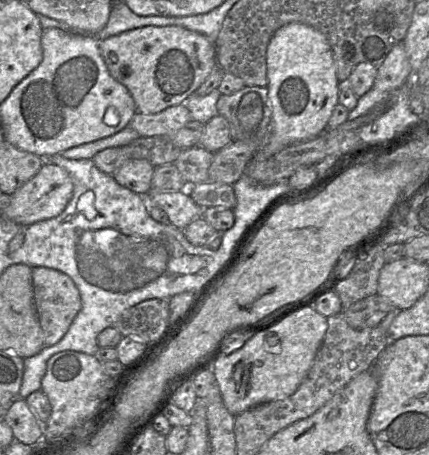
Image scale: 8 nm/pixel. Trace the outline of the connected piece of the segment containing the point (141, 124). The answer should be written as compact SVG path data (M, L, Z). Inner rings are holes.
M181 103L157 114L141 114L136 112L128 126L134 129L140 137L170 138L190 121L190 112Z

